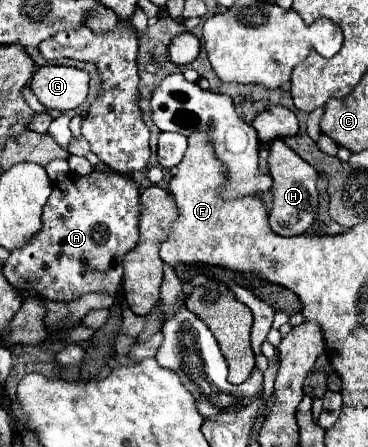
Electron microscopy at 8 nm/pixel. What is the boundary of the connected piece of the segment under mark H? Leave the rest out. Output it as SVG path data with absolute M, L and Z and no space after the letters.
M275 138L269 142L269 174L273 178L273 210L269 214L271 230L279 236L305 234L317 216L317 170L293 152L281 138Z

